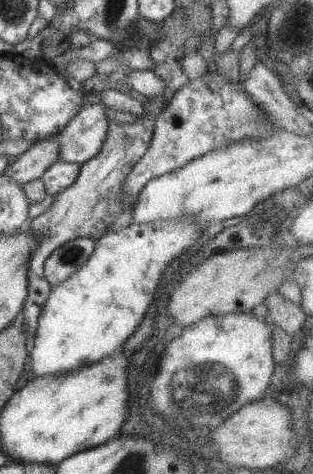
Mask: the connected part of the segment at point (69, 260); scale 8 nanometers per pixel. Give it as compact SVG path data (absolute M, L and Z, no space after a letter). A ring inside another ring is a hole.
M78 237L50 251L43 262L43 275L50 289L58 286L71 274L74 274L81 264L87 261L94 250L95 239Z

